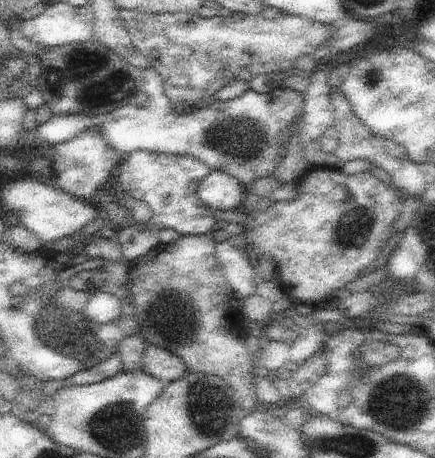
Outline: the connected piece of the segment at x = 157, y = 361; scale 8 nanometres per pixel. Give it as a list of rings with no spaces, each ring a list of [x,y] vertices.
[[[146,345],[142,355],[143,371],[164,384],[178,380],[188,372],[185,362],[169,350],[156,345]]]

